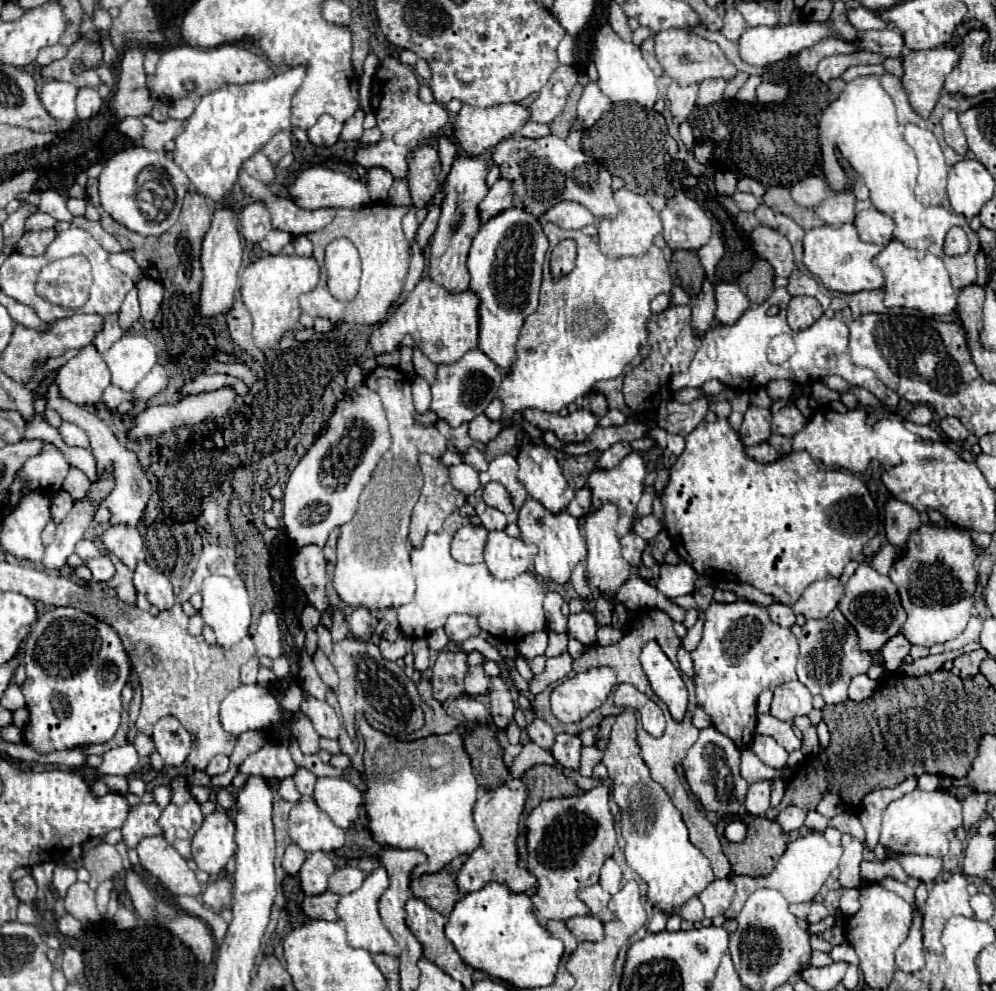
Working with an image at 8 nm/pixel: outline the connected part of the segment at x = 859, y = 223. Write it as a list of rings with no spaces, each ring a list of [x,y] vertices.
[[[869,208],[869,210],[863,210],[857,214],[855,228],[863,242],[887,246],[893,240],[895,222],[887,214],[879,212],[875,208]]]

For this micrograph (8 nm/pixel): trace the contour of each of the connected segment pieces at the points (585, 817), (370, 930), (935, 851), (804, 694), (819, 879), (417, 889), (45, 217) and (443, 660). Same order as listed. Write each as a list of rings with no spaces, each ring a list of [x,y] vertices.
[[[599,784],[597,788],[583,792],[571,798],[555,798],[541,802],[527,818],[527,868],[537,878],[537,890],[533,894],[533,904],[537,910],[537,918],[547,920],[569,920],[575,916],[589,916],[589,908],[579,900],[579,888],[591,886],[599,882],[599,870],[607,858],[611,858],[617,836],[615,836],[615,820],[609,808],[611,788],[607,784]]]
[[[379,866],[377,870],[373,870],[363,886],[359,890],[355,890],[353,894],[347,894],[339,900],[337,904],[337,916],[345,922],[345,928],[347,928],[347,940],[349,940],[349,946],[353,948],[363,948],[363,950],[369,950],[371,954],[389,954],[389,956],[399,956],[401,954],[401,948],[399,944],[395,942],[395,938],[391,936],[391,932],[385,928],[381,916],[379,916],[379,898],[383,896],[383,892],[389,888],[389,874],[383,866]]]
[[[913,790],[903,798],[891,802],[883,812],[881,844],[889,852],[897,854],[921,854],[921,856],[945,856],[949,852],[947,832],[961,826],[961,802],[947,790]]]
[[[787,682],[777,686],[769,714],[783,722],[793,722],[795,716],[807,716],[813,710],[811,700],[811,692],[801,682]]]
[[[809,832],[805,836],[799,836],[797,840],[787,844],[785,854],[779,858],[775,870],[769,876],[759,876],[759,878],[733,876],[731,878],[733,884],[735,884],[735,898],[733,898],[733,904],[729,906],[729,910],[725,912],[725,918],[735,918],[741,912],[745,898],[753,890],[759,890],[759,888],[775,888],[775,890],[779,890],[781,894],[785,894],[789,904],[799,904],[799,902],[813,900],[817,896],[817,892],[821,890],[821,886],[825,884],[827,876],[835,870],[841,854],[843,854],[843,848],[841,846],[831,846],[825,840],[823,832]]]
[[[455,858],[449,866],[435,874],[423,874],[421,878],[411,880],[411,892],[415,898],[427,902],[439,914],[449,916],[455,902],[461,898],[457,890],[457,874],[461,870],[461,858]]]
[[[37,212],[37,214],[33,214],[31,218],[27,218],[27,222],[25,222],[25,230],[27,230],[27,232],[31,232],[31,230],[35,230],[35,232],[39,232],[39,230],[47,230],[47,228],[53,228],[55,222],[57,222],[57,220],[51,218],[49,214]]]
[[[439,652],[439,658],[431,670],[431,686],[437,700],[447,700],[449,696],[463,694],[463,676],[467,670],[465,658],[465,652]]]

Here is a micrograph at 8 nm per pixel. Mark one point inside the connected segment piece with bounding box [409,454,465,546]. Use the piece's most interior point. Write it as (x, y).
(438, 499)

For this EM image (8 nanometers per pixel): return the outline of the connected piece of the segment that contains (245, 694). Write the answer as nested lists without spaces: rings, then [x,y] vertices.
[[[259,684],[239,686],[221,702],[221,724],[229,734],[265,730],[281,720],[279,702]]]

